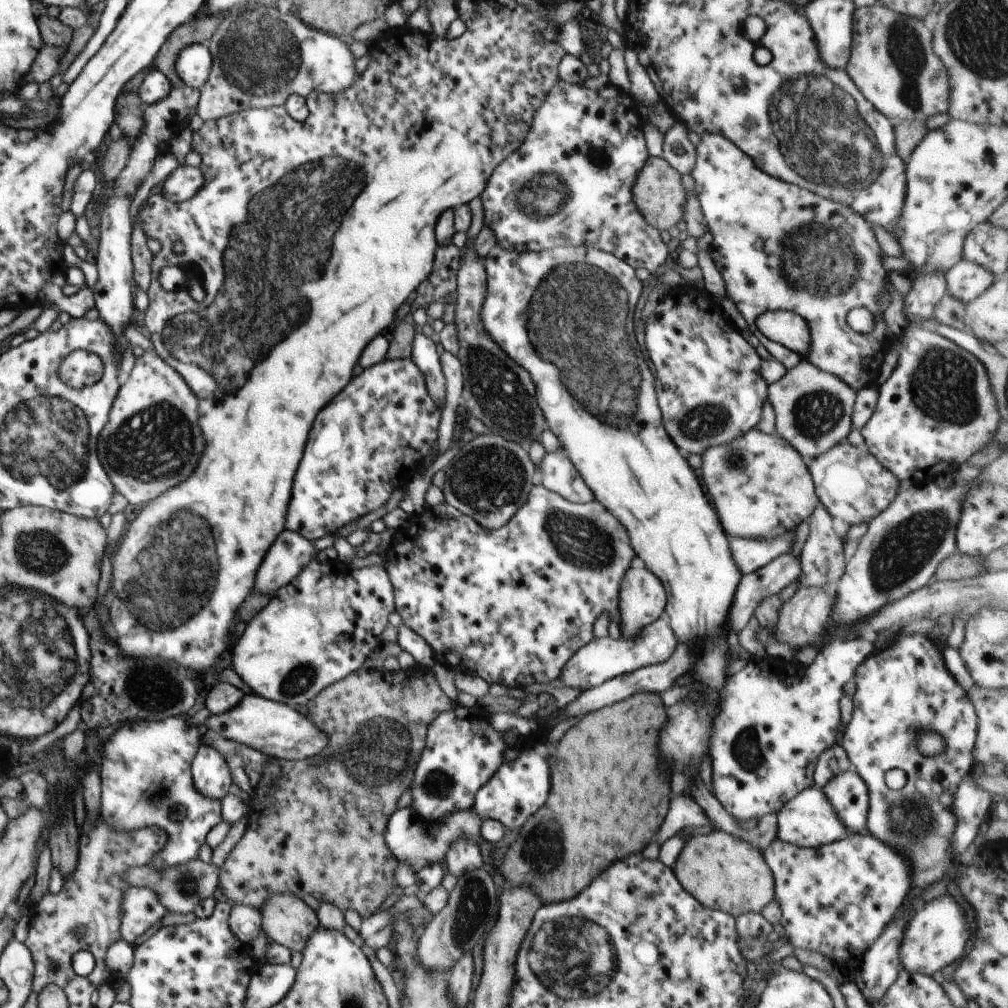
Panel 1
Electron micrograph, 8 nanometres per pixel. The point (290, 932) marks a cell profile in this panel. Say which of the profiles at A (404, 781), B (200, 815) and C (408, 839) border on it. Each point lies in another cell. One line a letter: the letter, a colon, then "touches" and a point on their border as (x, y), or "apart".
A: touches (280, 894)
B: apart
C: apart

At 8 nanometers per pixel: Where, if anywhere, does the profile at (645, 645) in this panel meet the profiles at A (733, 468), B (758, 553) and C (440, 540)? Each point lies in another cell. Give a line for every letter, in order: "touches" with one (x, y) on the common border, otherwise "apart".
A: apart
B: apart
C: touches (571, 657)

